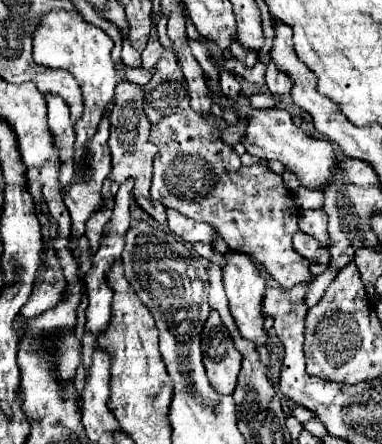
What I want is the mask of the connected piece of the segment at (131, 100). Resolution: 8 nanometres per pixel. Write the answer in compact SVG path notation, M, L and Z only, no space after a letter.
M120 81L116 85L116 93L112 99L112 109L110 109L110 151L112 151L112 181L124 183L126 179L134 179L134 199L136 203L158 223L166 221L166 209L160 201L154 201L150 197L150 181L152 181L152 159L158 151L154 143L148 141L150 135L150 123L144 115L142 109L144 103L144 87L130 83L130 81Z

